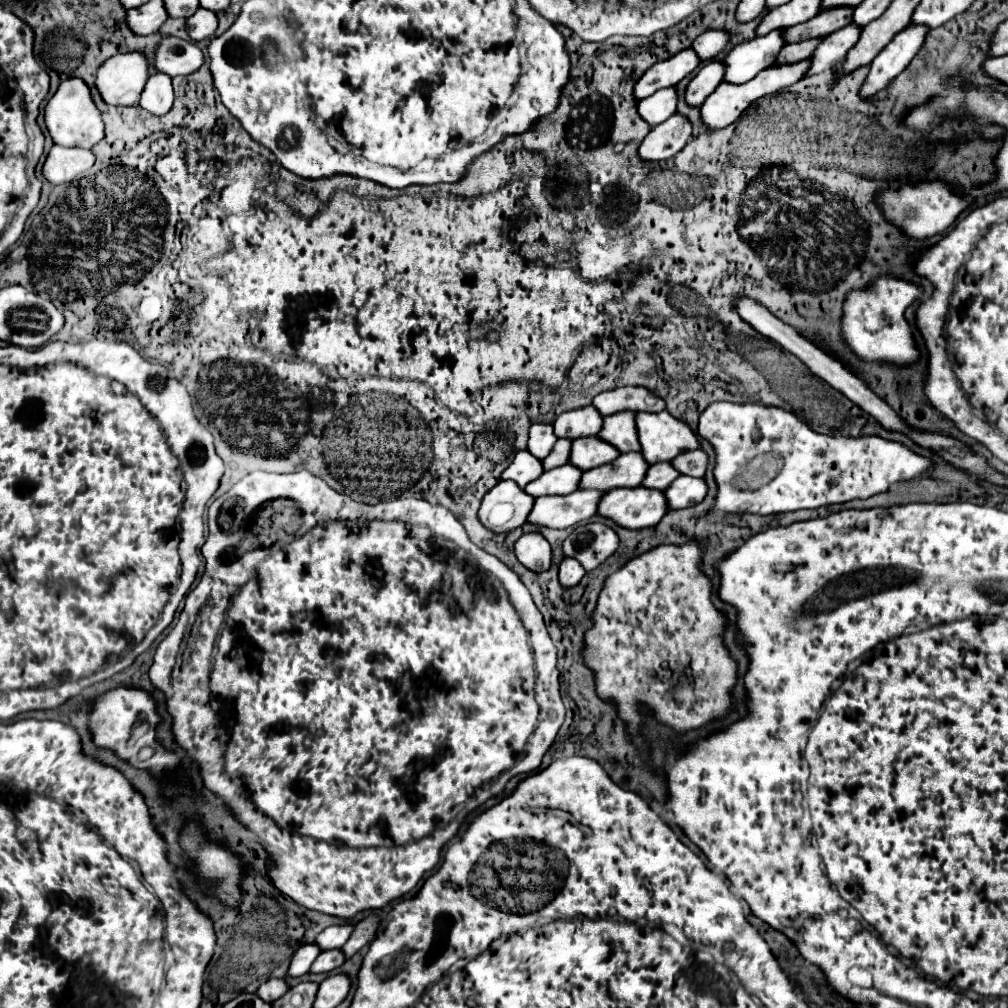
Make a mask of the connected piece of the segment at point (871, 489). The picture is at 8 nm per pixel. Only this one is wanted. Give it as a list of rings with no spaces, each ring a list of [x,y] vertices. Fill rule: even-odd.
[[[712,402],[702,414],[698,424],[698,434],[704,436],[708,442],[712,442],[716,452],[716,468],[714,476],[718,482],[718,496],[716,496],[716,508],[722,512],[734,512],[734,514],[776,514],[776,512],[792,512],[800,508],[820,508],[830,504],[848,502],[854,498],[870,498],[874,494],[886,492],[896,482],[914,480],[916,476],[922,476],[928,472],[934,462],[930,458],[924,458],[916,452],[912,452],[908,446],[884,440],[880,436],[868,434],[868,436],[822,436],[818,432],[812,432],[808,424],[804,424],[792,410],[784,408],[768,408],[760,402],[748,402],[748,404],[732,404],[732,402]],[[760,452],[780,452],[784,456],[784,468],[780,474],[772,480],[772,484],[764,484],[756,490],[742,490],[734,484],[736,474],[746,466],[748,460],[758,456]]]

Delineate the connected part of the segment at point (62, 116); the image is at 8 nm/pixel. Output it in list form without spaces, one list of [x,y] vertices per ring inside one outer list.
[[[68,78],[60,84],[56,94],[48,100],[44,120],[46,120],[50,136],[54,138],[54,144],[60,144],[60,146],[92,148],[104,138],[104,122],[102,122],[100,110],[96,108],[92,100],[90,86],[84,84],[84,80],[80,78]]]

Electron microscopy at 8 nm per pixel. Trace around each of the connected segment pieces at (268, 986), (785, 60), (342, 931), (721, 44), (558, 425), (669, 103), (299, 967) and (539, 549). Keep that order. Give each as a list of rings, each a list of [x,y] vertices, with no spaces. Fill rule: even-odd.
[[[270,978],[268,982],[264,982],[260,988],[258,988],[258,996],[262,998],[262,1000],[268,1000],[268,1002],[272,1002],[272,1000],[276,1000],[276,998],[280,998],[280,996],[284,996],[284,992],[288,992],[288,982],[284,980],[284,978]]]
[[[824,38],[820,40],[804,40],[800,44],[786,44],[780,54],[778,60],[774,64],[792,64],[792,62],[800,62],[804,58],[810,58],[812,52],[816,50],[816,44],[820,44]]]
[[[338,924],[338,926],[330,926],[328,930],[320,932],[316,938],[316,944],[322,950],[332,950],[332,948],[342,948],[346,944],[346,940],[350,938],[354,926],[352,924]]]
[[[708,30],[704,34],[700,34],[692,48],[696,50],[696,54],[700,56],[700,60],[710,60],[714,56],[718,56],[726,46],[730,44],[730,34],[728,32],[716,32],[716,30]]]
[[[590,404],[590,406],[562,412],[554,420],[554,434],[558,438],[574,438],[574,440],[582,436],[594,436],[600,432],[602,422],[604,416],[600,416],[600,412],[596,412],[596,408]]]
[[[676,86],[672,88],[662,88],[656,94],[644,98],[638,102],[638,114],[650,124],[656,126],[670,118],[676,112],[678,106],[678,92]]]
[[[304,944],[300,950],[296,950],[288,968],[288,976],[304,976],[310,972],[316,956],[320,956],[320,948],[316,948],[316,944]]]
[[[528,532],[520,536],[520,540],[516,540],[514,544],[514,552],[516,552],[516,558],[528,570],[544,572],[550,568],[550,558],[552,558],[550,544],[540,532]]]

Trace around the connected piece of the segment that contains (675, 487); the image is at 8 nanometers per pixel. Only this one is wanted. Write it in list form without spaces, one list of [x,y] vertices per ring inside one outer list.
[[[678,476],[670,488],[668,488],[668,506],[672,510],[678,508],[688,508],[698,504],[700,500],[704,500],[708,492],[708,484],[704,478],[694,478],[694,476]]]

